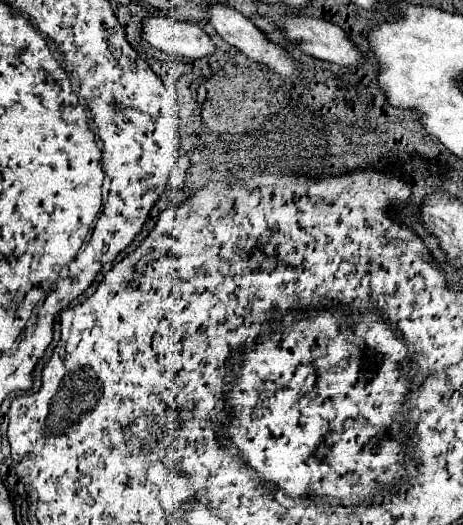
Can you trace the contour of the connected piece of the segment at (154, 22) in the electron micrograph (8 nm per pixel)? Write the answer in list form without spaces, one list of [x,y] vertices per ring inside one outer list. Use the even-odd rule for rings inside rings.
[[[145,18],[141,28],[143,40],[167,54],[203,58],[215,50],[203,28],[191,22],[179,22],[171,18]]]

